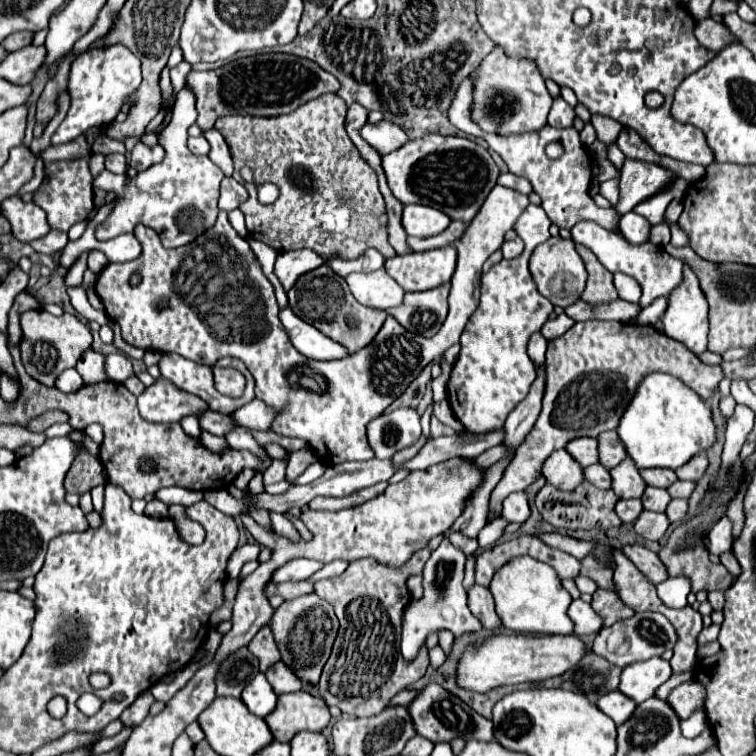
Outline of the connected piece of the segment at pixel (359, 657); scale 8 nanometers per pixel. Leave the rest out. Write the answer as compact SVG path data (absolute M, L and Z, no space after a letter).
M445 534L431 540L427 548L419 550L401 568L389 568L373 558L363 558L359 562L351 562L339 576L315 582L315 594L333 606L335 616L341 622L331 658L323 668L319 682L319 694L327 706L337 706L349 716L375 716L393 700L393 696L415 684L425 674L429 666L427 648L423 648L419 658L413 662L403 662L403 656L399 654L401 616L405 604L411 600L405 580L411 574L421 574L427 558L443 538Z

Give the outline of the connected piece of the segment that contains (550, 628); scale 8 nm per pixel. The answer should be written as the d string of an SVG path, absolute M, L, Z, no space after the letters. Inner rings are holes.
M529 556L513 558L495 572L489 590L495 598L495 610L503 620L503 626L517 634L571 634L575 628L567 614L573 598L561 586L557 572L549 564Z

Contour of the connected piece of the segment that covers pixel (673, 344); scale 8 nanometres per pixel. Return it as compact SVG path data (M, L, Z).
M587 320L575 322L563 336L551 340L547 348L547 390L543 396L543 410L495 486L487 520L491 522L501 516L507 494L527 488L541 476L543 462L555 450L565 448L567 442L581 436L597 438L601 432L617 430L641 378L651 372L671 372L703 400L709 400L725 378L721 366L701 362L685 344L671 340L651 325Z

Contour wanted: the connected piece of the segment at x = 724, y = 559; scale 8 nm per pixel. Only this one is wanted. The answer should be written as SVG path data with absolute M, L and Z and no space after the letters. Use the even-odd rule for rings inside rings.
M733 552L723 554L723 556L721 556L721 564L731 572L731 576L733 576L733 578L739 578L739 574L741 574L741 566L739 566L737 558L733 556Z

